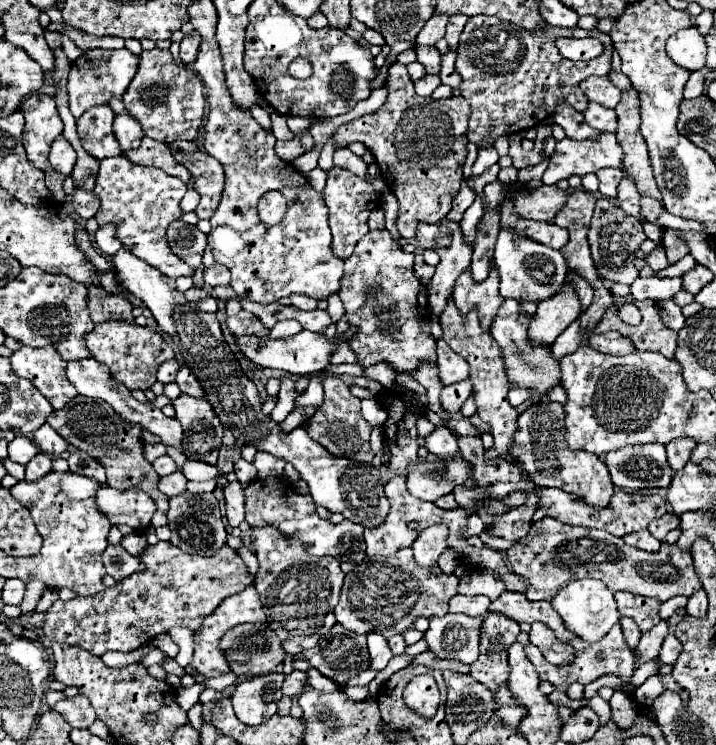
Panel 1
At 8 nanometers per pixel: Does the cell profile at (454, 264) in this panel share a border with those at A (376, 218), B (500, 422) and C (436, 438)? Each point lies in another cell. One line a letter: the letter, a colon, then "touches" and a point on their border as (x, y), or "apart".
A: apart
B: touches (444, 307)
C: apart

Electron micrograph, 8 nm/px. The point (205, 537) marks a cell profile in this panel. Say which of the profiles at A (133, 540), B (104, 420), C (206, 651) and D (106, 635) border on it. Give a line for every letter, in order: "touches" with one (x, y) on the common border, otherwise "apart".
A: apart
B: touches (167, 512)
C: apart
D: touches (195, 554)

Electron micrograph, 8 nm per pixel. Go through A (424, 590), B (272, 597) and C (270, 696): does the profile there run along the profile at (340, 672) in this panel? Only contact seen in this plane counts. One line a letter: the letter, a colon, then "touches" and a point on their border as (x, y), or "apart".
A: touches (349, 629)
B: touches (317, 641)
C: apart

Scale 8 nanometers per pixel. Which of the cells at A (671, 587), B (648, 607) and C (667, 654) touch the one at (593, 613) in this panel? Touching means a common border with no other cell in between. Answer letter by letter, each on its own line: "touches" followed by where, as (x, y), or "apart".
A: touches (583, 578)
B: touches (616, 605)
C: apart

